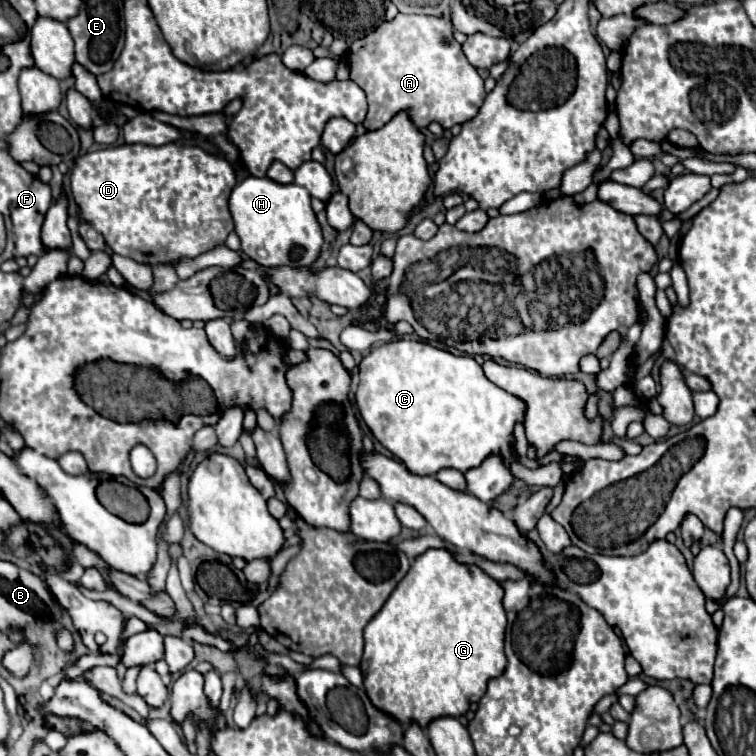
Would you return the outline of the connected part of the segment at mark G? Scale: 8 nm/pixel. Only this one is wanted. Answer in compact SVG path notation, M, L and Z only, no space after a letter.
M430 549L416 557L406 577L364 629L360 671L364 675L364 689L370 701L374 701L382 713L390 713L396 721L404 725L418 721L422 729L426 729L432 719L464 715L470 703L480 701L482 693L486 693L488 681L506 669L506 613L502 597L504 591L498 581L478 567L454 561L454 557L444 549Z

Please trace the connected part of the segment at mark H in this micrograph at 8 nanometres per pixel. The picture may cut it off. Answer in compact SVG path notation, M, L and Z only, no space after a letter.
M246 177L242 183L238 183L232 189L230 195L230 213L234 217L234 225L236 225L236 233L242 241L242 251L254 259L256 263L264 265L264 267L292 267L292 269L300 269L300 267L310 267L318 257L320 257L320 249L324 243L322 237L322 229L320 223L310 207L310 193L306 189L302 189L296 183L288 183L288 185L280 185L268 177Z

